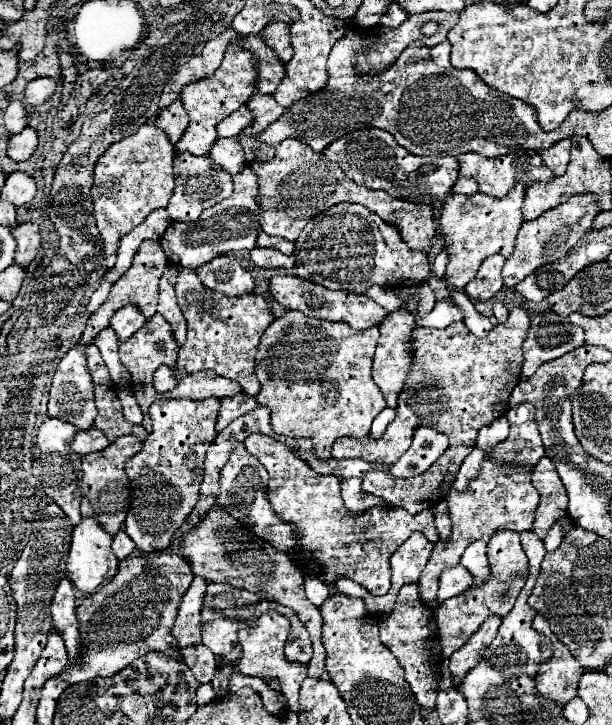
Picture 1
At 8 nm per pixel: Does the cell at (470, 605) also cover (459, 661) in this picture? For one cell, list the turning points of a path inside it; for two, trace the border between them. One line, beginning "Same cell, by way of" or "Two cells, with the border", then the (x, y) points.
Two cells, with the border (446, 661), (454, 652), (459, 651), (460, 648), (464, 647), (464, 644), (468, 643), (468, 640), (479, 631), (487, 619), (496, 616)

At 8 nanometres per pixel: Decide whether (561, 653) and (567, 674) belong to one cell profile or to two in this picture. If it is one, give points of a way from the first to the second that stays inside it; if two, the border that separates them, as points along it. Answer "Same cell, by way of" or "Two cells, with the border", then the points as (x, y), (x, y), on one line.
Same cell, by way of (569, 663)

